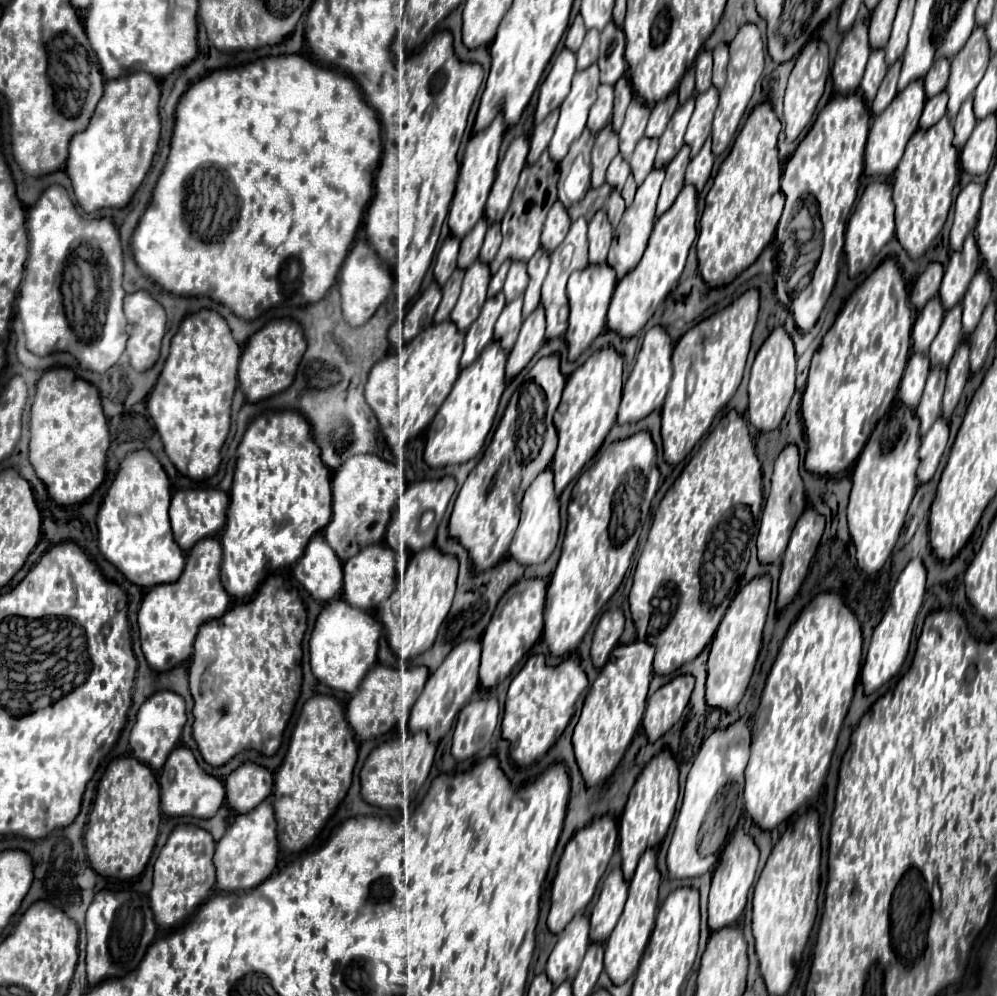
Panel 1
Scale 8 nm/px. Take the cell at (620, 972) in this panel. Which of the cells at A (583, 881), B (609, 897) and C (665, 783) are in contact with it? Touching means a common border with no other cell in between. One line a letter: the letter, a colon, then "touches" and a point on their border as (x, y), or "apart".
A: apart
B: touches (620, 914)
C: touches (638, 859)

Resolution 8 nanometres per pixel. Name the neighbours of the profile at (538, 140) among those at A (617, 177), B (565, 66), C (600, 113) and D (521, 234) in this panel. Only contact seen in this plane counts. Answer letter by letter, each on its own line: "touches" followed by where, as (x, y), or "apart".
A: apart
B: touches (546, 116)
C: apart
D: touches (537, 159)

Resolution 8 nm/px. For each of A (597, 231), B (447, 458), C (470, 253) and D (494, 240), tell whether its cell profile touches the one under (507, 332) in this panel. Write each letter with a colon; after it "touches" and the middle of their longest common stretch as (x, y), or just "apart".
A: apart
B: touches (500, 344)
C: apart
D: apart

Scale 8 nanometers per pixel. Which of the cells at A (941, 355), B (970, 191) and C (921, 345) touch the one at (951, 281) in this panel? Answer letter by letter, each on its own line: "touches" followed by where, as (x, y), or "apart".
A: touches (954, 305)
B: touches (962, 243)
C: touches (941, 302)

